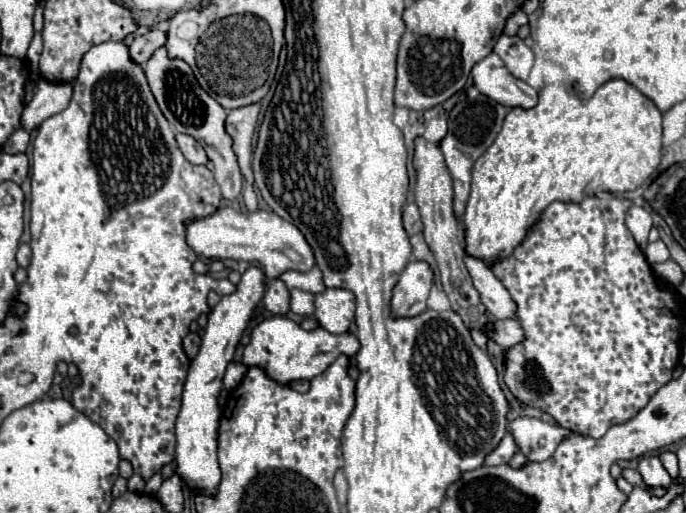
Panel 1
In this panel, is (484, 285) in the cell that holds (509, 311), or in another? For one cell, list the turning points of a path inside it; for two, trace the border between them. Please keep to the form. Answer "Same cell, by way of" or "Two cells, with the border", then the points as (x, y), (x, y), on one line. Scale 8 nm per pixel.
Same cell, by way of (497, 296)

